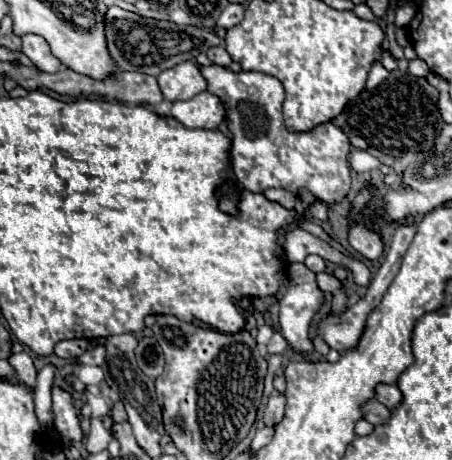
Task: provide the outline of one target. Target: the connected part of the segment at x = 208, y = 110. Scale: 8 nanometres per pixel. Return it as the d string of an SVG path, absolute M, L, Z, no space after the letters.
M200 92L190 100L172 104L172 118L182 122L186 128L216 130L224 120L224 106L218 96L210 92Z

